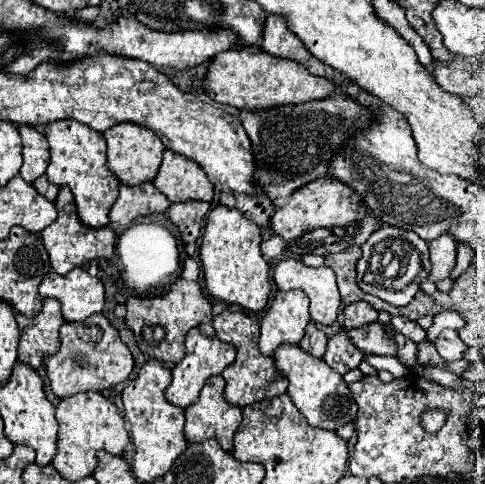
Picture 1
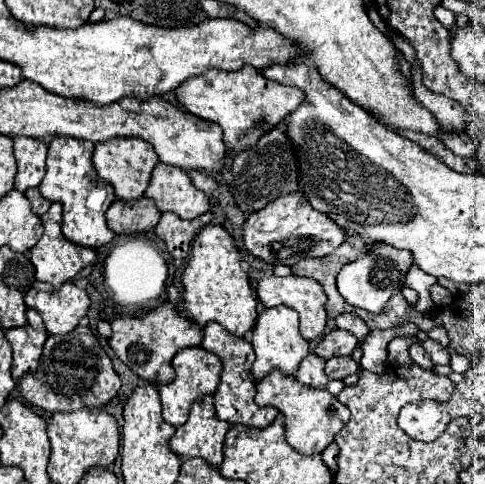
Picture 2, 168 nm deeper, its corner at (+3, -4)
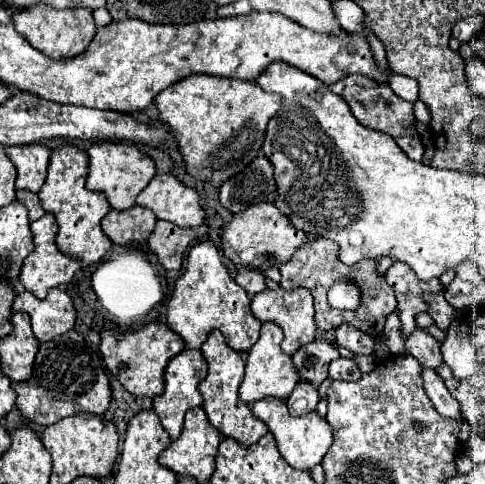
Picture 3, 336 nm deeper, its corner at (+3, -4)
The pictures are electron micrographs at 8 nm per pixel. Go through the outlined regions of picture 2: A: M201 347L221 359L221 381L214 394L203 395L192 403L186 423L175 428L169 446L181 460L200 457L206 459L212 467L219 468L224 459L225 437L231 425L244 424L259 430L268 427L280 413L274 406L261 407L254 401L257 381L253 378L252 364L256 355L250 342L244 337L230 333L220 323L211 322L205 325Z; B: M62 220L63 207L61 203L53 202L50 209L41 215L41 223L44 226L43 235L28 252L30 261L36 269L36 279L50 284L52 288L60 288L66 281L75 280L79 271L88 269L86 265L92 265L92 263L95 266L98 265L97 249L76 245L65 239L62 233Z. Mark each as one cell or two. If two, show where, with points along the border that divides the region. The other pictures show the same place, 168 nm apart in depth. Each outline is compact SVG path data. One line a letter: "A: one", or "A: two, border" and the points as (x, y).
A: two, border (214, 394), (213, 402), (216, 416), (231, 424)
B: one

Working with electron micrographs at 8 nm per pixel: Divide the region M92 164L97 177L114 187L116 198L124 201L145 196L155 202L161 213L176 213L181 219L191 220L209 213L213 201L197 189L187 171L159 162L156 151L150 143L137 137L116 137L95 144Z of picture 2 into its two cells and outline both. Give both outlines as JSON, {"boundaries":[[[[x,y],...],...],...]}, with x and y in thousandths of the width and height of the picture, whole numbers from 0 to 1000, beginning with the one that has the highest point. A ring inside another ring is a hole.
{"boundaries":[[[[239,283],[200,295],[190,324],[200,366],[235,386],[239,409],[256,415],[297,405],[297,397],[309,380],[315,349],[326,335],[326,320],[313,300],[282,283]]],[[[326,335],[318,345],[297,405],[313,411],[332,440],[363,440],[384,455],[431,440],[439,419],[406,390],[386,353],[338,335]]]]}

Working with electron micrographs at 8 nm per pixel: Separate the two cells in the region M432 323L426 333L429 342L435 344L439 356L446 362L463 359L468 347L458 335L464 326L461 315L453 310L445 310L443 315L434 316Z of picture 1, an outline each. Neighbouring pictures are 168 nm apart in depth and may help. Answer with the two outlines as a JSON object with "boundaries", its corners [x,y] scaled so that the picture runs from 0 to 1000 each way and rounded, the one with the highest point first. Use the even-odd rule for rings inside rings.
{"boundaries":[[[[918,640],[913,651],[895,653],[891,667],[889,676],[878,682],[885,707],[897,705],[915,680],[936,680],[946,686],[957,674],[951,651],[934,640]]],[[[915,680],[891,709],[897,711],[905,736],[920,748],[955,742],[965,719],[936,680]]]]}

